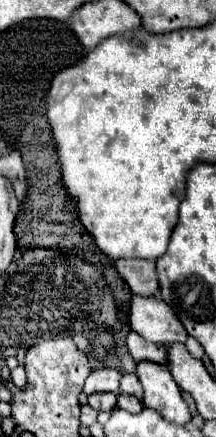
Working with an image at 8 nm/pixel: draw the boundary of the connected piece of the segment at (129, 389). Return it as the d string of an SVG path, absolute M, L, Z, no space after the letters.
M123 374L123 376L121 376L121 390L119 390L119 392L121 392L121 394L133 394L133 396L137 396L137 398L141 400L143 390L141 390L139 378L137 378L135 374Z

